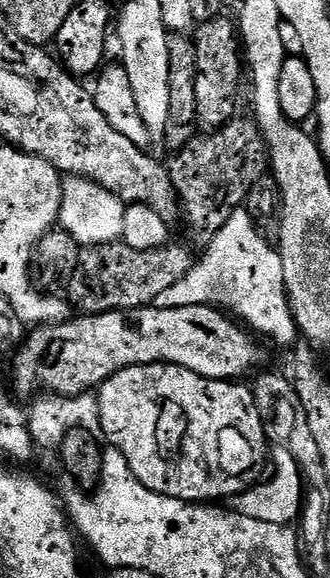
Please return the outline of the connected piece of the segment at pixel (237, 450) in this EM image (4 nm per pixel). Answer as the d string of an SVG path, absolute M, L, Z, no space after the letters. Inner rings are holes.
M156 362L150 366L132 366L126 370L120 370L119 372L115 372L115 376L111 376L107 381L102 382L96 391L97 403L99 404L99 420L101 421L101 434L106 443L109 441L108 445L112 449L123 452L123 456L127 460L131 472L135 472L137 479L155 492L194 504L213 504L221 500L217 498L232 499L234 496L243 493L248 488L262 481L263 475L261 473L265 470L265 457L268 456L270 450L265 437L263 420L259 416L257 405L253 399L252 389L248 385L241 385L245 384L238 384L233 380L220 382L214 378L204 378L187 368L169 366L166 362Z

